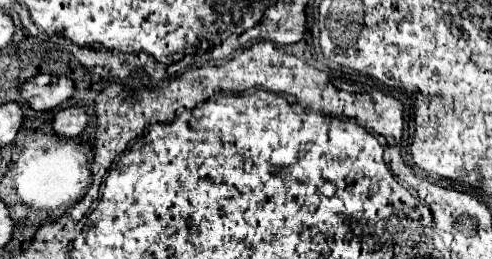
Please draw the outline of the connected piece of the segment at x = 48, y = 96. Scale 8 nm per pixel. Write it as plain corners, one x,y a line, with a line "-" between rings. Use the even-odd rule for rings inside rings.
35,75
19,87
23,103
33,111
51,111
73,95
73,81
57,75

